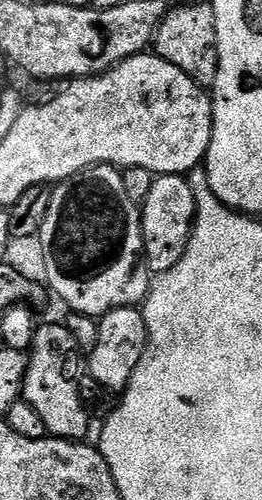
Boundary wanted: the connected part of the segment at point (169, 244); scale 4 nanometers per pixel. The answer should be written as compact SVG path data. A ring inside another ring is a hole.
M180 174L157 175L148 196L141 202L140 209L146 266L151 275L157 276L180 264L180 256L184 256L190 237L194 235L194 217L198 215L198 201L194 189L190 186L189 177Z

